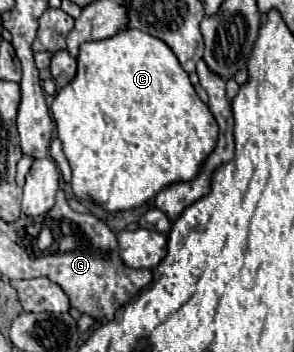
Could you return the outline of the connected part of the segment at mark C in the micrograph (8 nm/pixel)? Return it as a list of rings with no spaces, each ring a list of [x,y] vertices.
[[[135,28],[121,30],[115,36],[105,38],[105,40],[95,40],[95,42],[81,44],[79,56],[77,56],[77,74],[65,88],[61,88],[55,94],[55,100],[51,104],[51,114],[53,114],[55,126],[57,126],[57,138],[61,140],[63,152],[65,152],[69,164],[71,164],[71,170],[73,170],[71,186],[73,186],[75,196],[77,198],[91,198],[93,202],[97,202],[99,206],[103,206],[103,208],[107,208],[111,212],[115,212],[115,210],[131,210],[131,208],[143,206],[147,200],[155,198],[155,194],[161,192],[165,186],[169,186],[173,182],[193,180],[197,176],[197,172],[199,172],[201,162],[215,148],[217,134],[219,134],[219,128],[217,128],[217,122],[215,122],[213,114],[209,112],[207,104],[203,104],[201,98],[197,96],[193,84],[189,82],[187,72],[181,68],[181,64],[179,64],[177,56],[173,54],[173,50],[163,40],[159,40],[159,38],[155,38],[155,36],[147,34],[147,32],[135,30]]]

